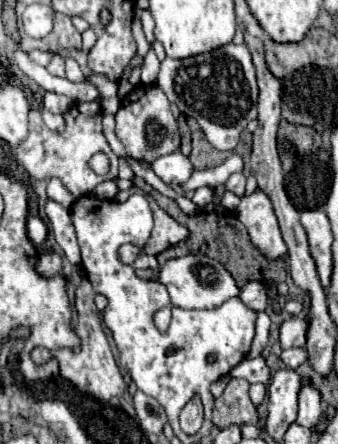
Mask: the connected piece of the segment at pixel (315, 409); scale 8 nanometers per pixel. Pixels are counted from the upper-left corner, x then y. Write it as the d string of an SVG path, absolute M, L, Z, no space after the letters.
M308 380L302 382L302 388L298 392L300 398L300 410L298 410L298 418L296 422L312 428L318 424L318 420L322 418L322 396L320 390L316 386L312 386Z

